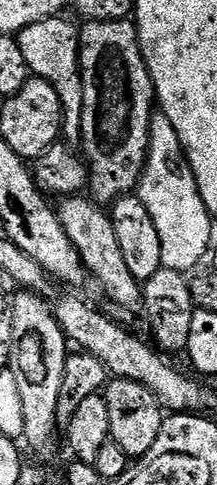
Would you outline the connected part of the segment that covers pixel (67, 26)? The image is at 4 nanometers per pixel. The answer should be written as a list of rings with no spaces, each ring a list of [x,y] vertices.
[[[65,16],[39,20],[39,24],[31,24],[16,35],[19,48],[23,48],[23,56],[29,65],[29,73],[34,78],[47,80],[59,92],[61,97],[61,132],[64,141],[77,144],[81,141],[81,117],[83,116],[83,80],[81,79],[81,35],[78,27],[72,26]]]

